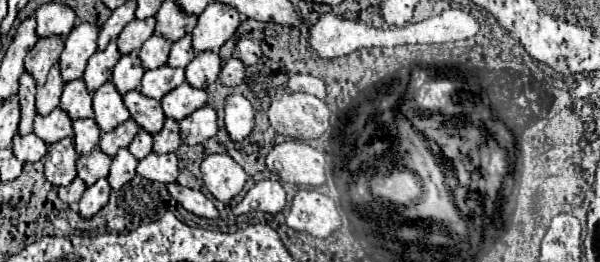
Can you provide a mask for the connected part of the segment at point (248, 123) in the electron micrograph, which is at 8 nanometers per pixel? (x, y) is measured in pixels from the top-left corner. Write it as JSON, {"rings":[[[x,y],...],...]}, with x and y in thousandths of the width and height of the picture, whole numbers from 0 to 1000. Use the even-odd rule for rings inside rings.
{"rings":[[[383,363],[373,408],[373,469],[387,538],[403,538],[423,485],[423,416],[407,363]]]}

